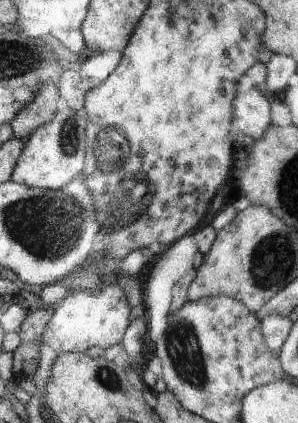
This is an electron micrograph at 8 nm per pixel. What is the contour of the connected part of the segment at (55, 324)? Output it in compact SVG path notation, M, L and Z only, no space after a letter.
M118 285L106 286L99 292L70 290L66 298L55 308L46 331L41 337L38 369L35 375L32 376L34 388L38 388L36 396L41 399L45 398L46 388L51 381L52 368L60 355L68 352L84 353L95 346L106 350L119 344L131 324L131 316L132 311L127 297Z

